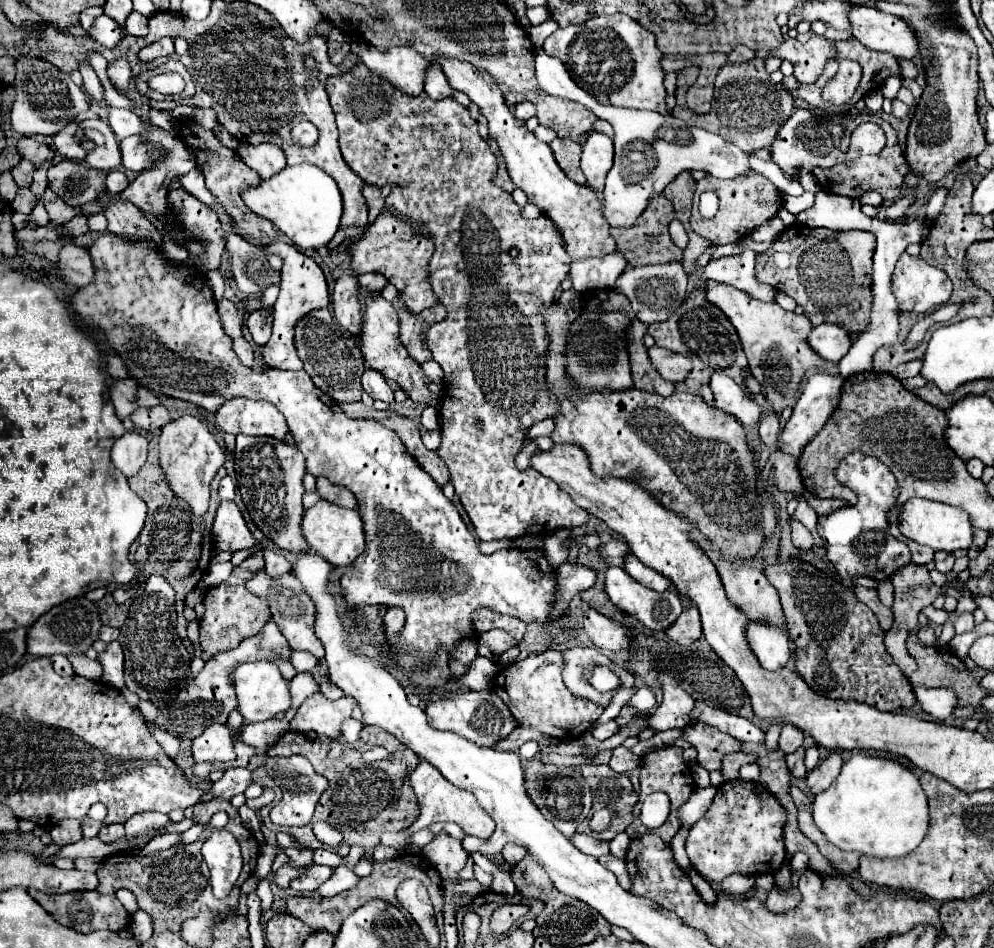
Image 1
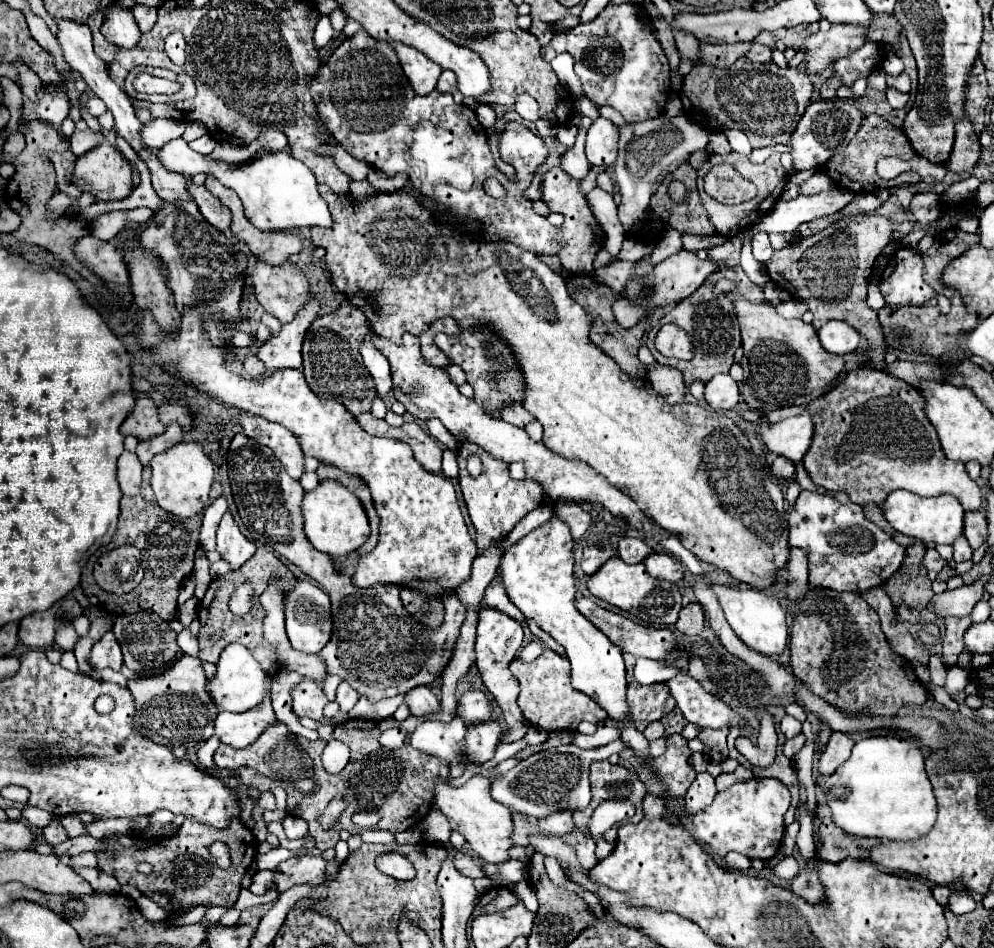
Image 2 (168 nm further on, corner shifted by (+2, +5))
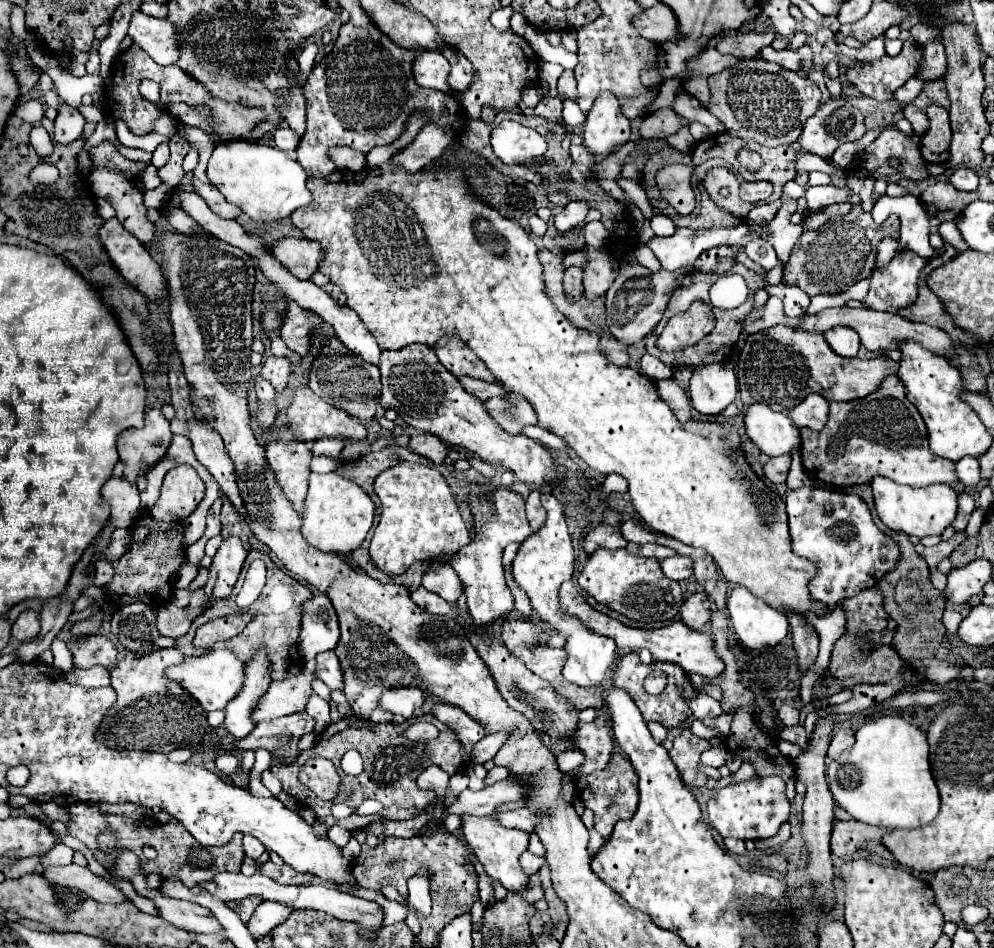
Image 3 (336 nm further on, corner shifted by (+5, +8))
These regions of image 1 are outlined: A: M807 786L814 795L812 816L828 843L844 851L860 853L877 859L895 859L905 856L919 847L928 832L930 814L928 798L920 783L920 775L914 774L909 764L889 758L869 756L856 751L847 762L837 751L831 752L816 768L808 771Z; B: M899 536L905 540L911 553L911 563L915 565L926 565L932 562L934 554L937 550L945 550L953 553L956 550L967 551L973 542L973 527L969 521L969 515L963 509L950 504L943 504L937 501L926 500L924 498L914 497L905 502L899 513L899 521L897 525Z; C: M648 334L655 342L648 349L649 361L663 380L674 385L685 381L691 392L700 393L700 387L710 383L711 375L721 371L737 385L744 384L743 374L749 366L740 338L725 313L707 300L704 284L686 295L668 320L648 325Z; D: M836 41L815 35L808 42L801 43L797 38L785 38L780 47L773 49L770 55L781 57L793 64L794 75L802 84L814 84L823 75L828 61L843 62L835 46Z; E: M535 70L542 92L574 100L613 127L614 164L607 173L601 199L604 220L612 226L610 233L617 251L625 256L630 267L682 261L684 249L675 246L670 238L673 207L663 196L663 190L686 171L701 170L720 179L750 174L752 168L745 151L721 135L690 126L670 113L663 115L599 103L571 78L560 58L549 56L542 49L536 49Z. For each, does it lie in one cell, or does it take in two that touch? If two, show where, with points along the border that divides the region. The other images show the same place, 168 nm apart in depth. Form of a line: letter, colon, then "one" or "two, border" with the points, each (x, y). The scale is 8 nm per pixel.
A: two, border (843, 762), (840, 772), (829, 785), (814, 795)
B: two, border (905, 540), (907, 538), (912, 539), (919, 544), (930, 546), (935, 551)
C: two, border (655, 345), (685, 355), (691, 361), (691, 370), (686, 376), (685, 381)
D: one
E: two, border (662, 193), (658, 193), (648, 202), (630, 226), (624, 228), (612, 227)

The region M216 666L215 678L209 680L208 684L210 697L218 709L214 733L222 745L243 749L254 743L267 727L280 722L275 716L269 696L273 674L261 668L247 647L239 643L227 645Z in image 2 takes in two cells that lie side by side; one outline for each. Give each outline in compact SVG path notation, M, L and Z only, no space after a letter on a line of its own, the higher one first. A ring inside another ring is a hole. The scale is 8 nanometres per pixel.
M239 643L227 645L217 660L216 666L217 672L214 675L215 678L209 680L208 690L218 712L244 713L254 710L255 707L261 706L261 703L270 694L273 674L261 668L247 647Z
M268 695L261 706L255 707L254 710L244 713L218 712L214 733L222 745L243 749L254 743L267 727L272 727L279 722Z

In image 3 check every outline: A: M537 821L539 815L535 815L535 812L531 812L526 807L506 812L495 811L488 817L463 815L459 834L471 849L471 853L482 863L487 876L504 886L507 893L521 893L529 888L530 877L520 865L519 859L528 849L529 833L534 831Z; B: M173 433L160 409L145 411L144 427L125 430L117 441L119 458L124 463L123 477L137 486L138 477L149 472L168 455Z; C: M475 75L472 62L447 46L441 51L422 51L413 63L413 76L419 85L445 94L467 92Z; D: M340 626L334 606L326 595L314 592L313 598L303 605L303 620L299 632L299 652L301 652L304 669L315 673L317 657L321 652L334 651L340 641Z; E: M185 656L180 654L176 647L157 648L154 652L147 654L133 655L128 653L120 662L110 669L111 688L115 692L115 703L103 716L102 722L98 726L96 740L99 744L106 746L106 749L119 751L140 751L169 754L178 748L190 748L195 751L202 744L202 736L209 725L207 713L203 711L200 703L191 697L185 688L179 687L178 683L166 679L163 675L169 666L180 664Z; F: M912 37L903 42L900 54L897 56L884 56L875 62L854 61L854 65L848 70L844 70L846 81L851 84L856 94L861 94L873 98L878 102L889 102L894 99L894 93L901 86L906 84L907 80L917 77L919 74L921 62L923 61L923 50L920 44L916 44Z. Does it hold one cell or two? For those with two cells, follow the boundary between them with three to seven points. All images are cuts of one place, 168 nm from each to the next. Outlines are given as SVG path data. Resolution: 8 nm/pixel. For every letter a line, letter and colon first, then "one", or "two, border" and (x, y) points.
A: two, border (493, 815), (492, 817), (503, 826), (522, 829), (528, 833)
B: one
C: two, border (441, 51), (449, 61), (450, 69), (447, 83), (452, 92)
D: one
E: one
F: one

